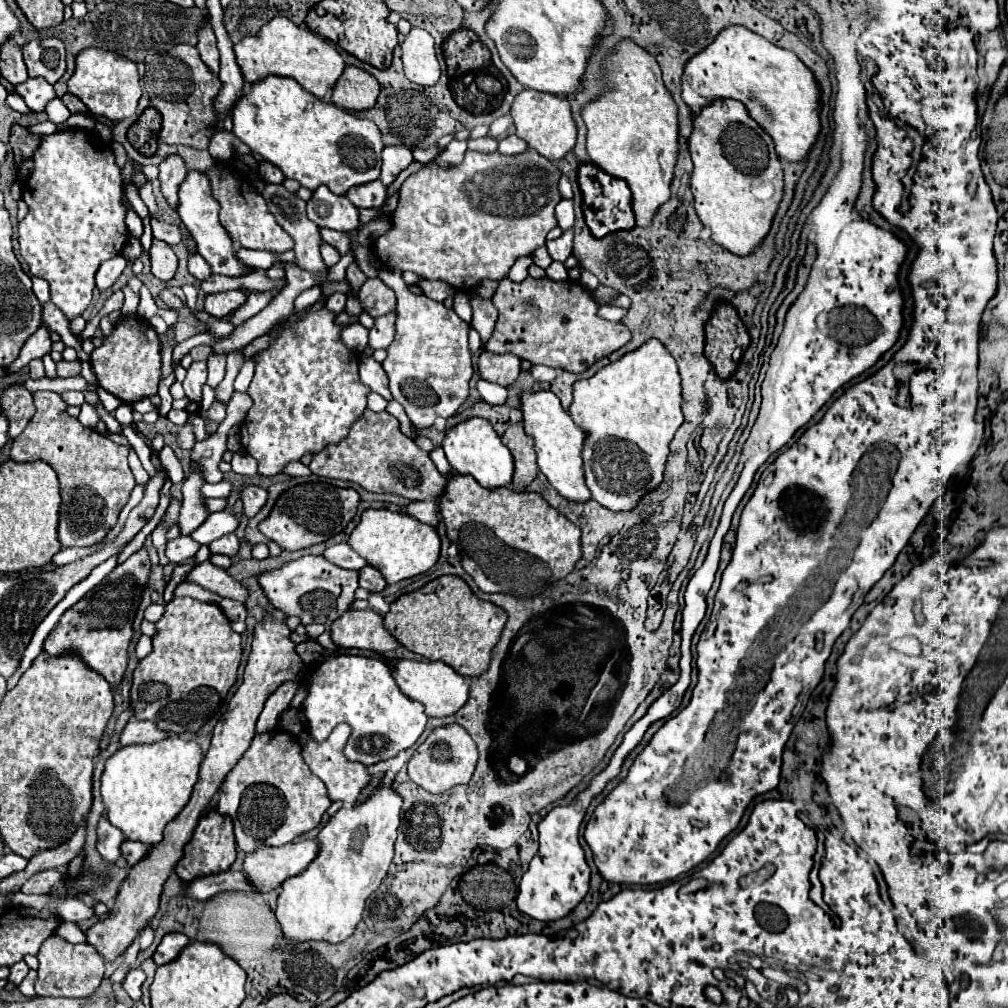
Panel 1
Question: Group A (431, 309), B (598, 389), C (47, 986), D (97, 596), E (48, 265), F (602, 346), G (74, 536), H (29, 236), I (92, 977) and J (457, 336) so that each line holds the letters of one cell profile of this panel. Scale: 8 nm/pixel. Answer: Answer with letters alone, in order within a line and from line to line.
A J
B
C I
D
E H
F
G

